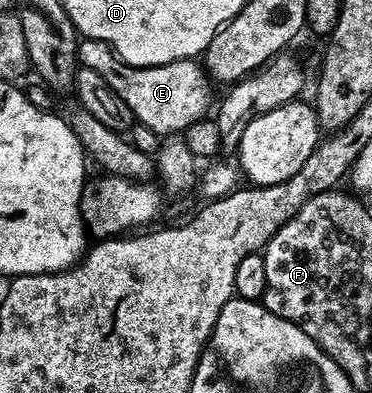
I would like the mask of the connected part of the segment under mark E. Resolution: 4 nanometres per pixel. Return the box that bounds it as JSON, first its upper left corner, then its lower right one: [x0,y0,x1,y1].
[77,39,214,138]

